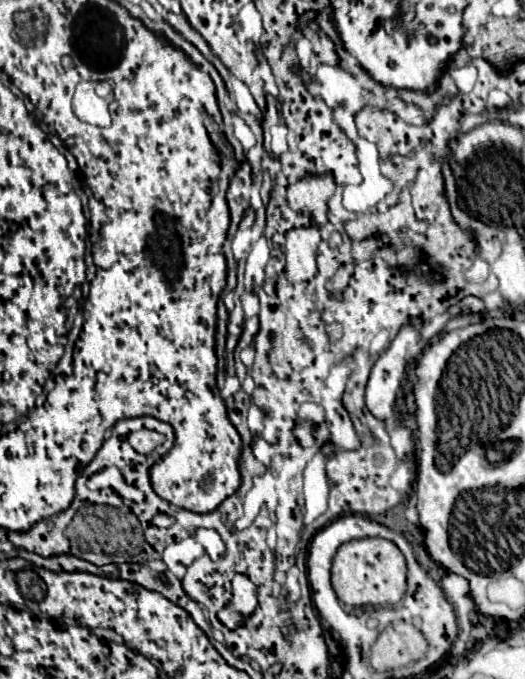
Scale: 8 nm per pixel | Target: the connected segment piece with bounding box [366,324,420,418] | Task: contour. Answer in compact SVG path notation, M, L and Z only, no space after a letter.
M412 324L404 326L400 330L400 336L394 338L390 348L372 366L370 380L366 384L366 408L376 418L394 416L392 406L394 406L400 382L404 380L406 346L418 340L420 340L420 330Z

